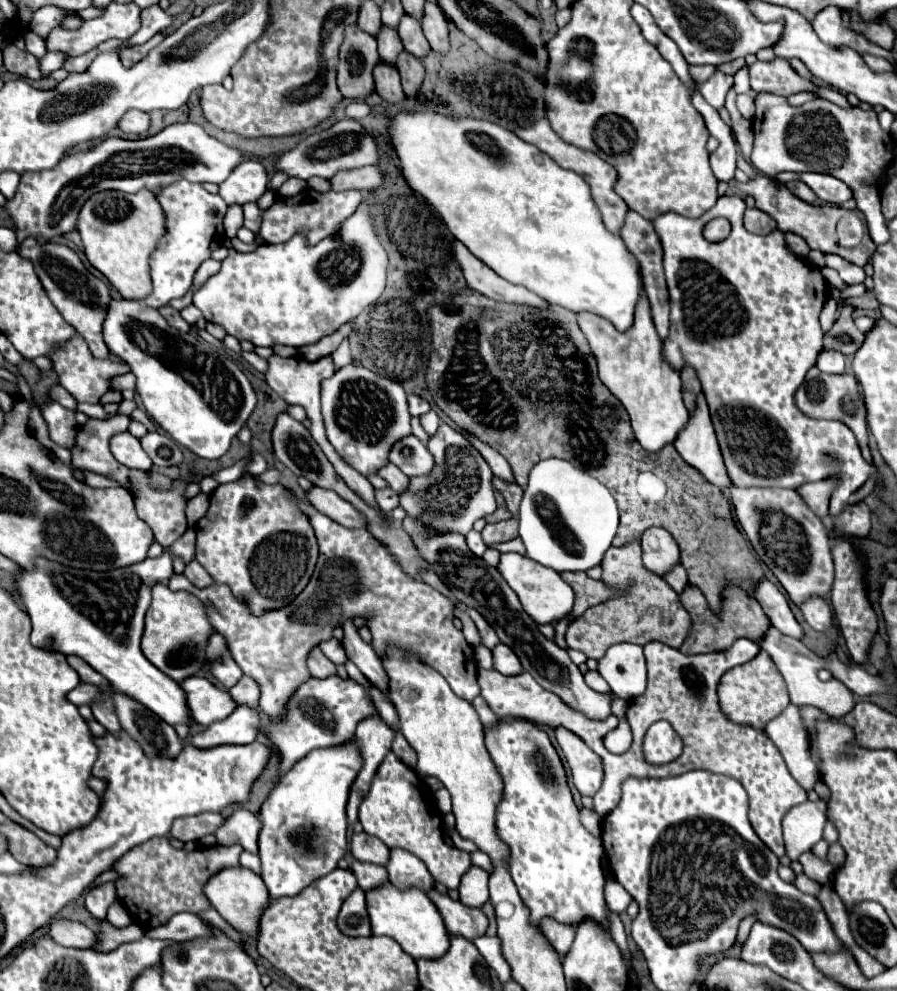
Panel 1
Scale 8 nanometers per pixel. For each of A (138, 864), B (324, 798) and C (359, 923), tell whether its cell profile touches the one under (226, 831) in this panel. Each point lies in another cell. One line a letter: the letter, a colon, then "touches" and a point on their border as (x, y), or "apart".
A: touches (230, 845)
B: touches (259, 833)
C: apart

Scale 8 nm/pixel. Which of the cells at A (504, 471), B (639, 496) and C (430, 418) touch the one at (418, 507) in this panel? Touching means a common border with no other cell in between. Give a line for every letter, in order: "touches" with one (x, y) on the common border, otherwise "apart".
A: touches (480, 453)
B: touches (461, 429)
C: touches (436, 430)

